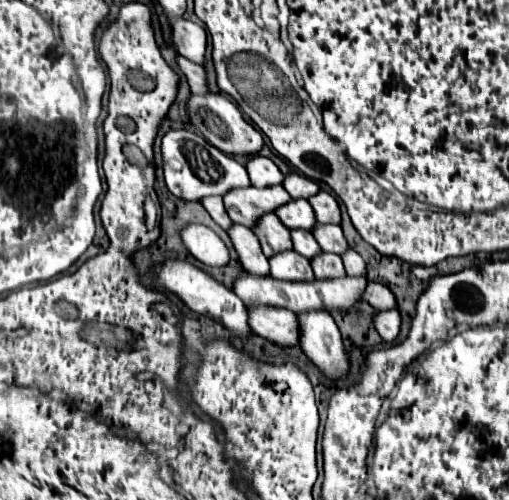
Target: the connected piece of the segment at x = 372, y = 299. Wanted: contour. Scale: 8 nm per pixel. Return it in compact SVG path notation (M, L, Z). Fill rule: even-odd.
M368 281L364 293L360 295L360 299L368 305L372 305L374 309L390 309L390 307L396 307L396 299L392 295L392 291L386 287L386 285L380 285L380 283L374 283L374 281Z

